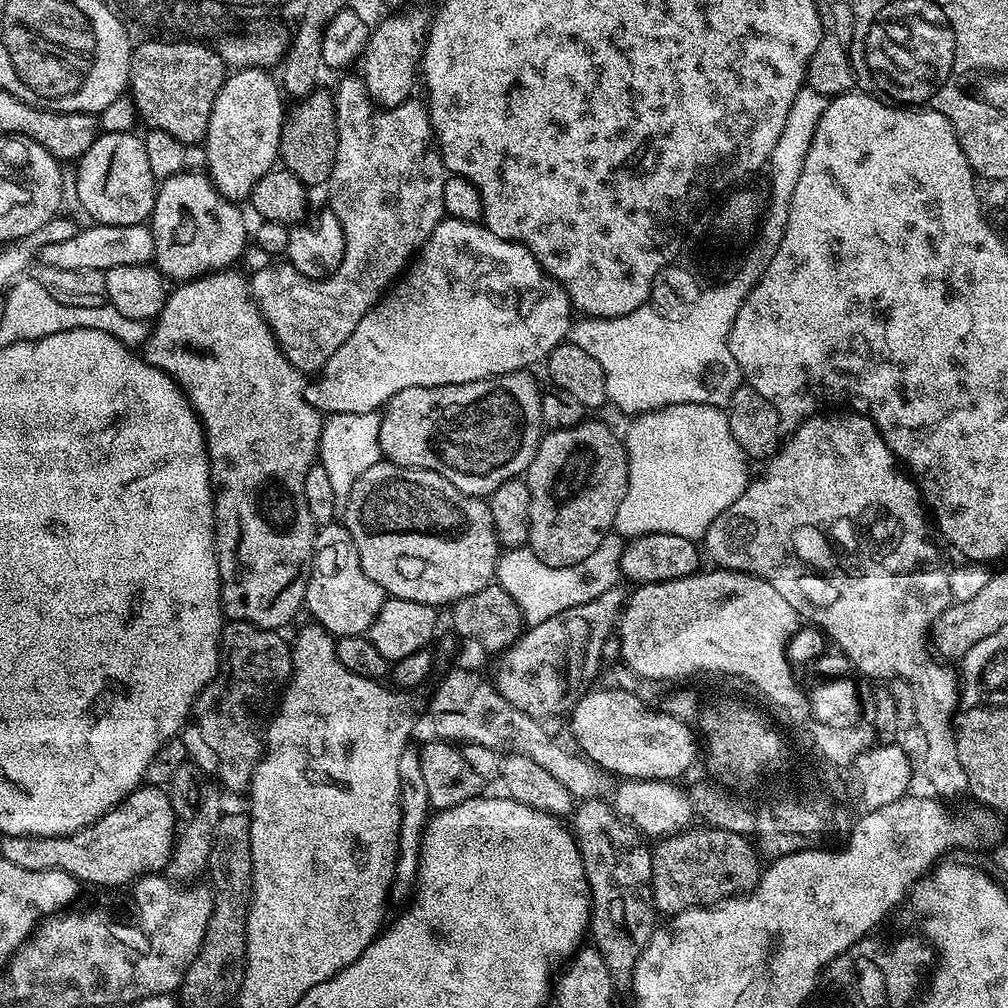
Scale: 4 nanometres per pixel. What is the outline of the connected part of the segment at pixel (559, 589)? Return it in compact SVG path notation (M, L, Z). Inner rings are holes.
M524 545L505 549L501 553L494 578L497 584L514 598L521 611L523 623L527 627L532 627L540 622L546 622L547 618L552 618L554 614L572 606L574 578L580 576L590 576L590 562L578 562L570 567L548 566L534 554L532 548Z

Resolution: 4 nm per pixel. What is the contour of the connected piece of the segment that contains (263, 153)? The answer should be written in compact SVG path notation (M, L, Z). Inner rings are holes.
M244 66L236 73L225 79L218 90L218 98L214 98L214 110L210 110L208 135L202 147L208 155L206 167L207 175L215 185L221 196L235 202L247 201L251 197L258 178L273 171L277 167L280 154L280 135L284 129L286 110L284 112L285 97L278 83L277 77L263 72L257 66Z

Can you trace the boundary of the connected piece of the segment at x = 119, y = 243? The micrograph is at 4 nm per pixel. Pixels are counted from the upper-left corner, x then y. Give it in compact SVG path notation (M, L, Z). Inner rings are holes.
M93 223L92 228L81 227L66 242L54 242L39 254L41 265L49 264L58 270L98 270L106 273L114 266L138 266L154 257L154 238L147 223L130 226L110 226Z

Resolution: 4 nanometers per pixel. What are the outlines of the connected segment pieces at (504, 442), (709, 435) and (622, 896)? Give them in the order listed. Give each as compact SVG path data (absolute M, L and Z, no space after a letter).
M527 371L511 372L505 376L488 376L484 380L475 380L465 384L443 384L442 386L430 386L429 388L414 386L394 394L391 400L384 405L380 416L380 451L383 459L389 464L397 464L403 468L425 468L431 472L437 472L442 478L446 478L454 486L458 486L458 490L462 490L468 496L479 496L481 498L491 496L494 490L498 490L498 486L502 486L502 482L515 480L527 473L530 462L540 445L542 429L545 427L542 418L542 402L540 401L542 388L536 385L534 377L528 375L532 374Z
M671 404L653 412L643 412L631 421L622 439L628 449L628 489L622 506L618 506L615 535L635 538L649 532L682 535L696 540L746 490L750 479L749 461L730 434L728 413L714 404Z
M584 802L575 809L571 831L576 838L576 845L582 858L582 866L586 870L588 891L592 893L590 909L590 940L604 955L606 970L610 970L610 978L617 993L631 993L636 973L636 963L646 950L653 932L658 927L656 903L652 901L652 853L651 847L640 844L641 833L635 831L631 824L625 822L611 807L600 802Z

